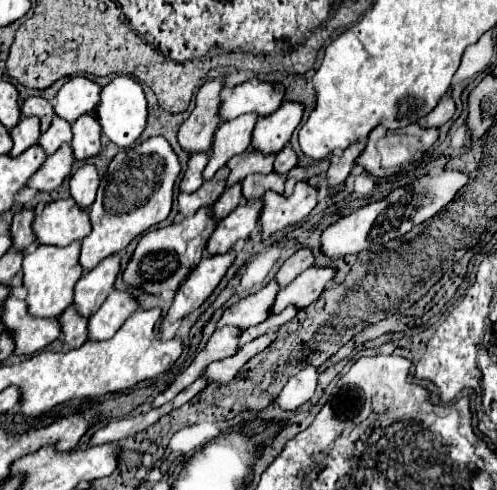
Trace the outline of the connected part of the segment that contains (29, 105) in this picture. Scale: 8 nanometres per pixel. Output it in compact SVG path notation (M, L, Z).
M32 96L32 98L26 98L22 102L22 116L36 116L36 118L40 118L42 130L46 130L46 128L50 128L52 118L56 114L54 114L54 106L46 98Z

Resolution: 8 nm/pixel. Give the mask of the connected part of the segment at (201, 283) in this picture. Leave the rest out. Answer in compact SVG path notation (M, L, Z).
M232 250L226 254L202 258L202 262L190 272L190 276L178 288L174 302L168 310L168 314L164 316L164 320L178 322L184 316L188 316L190 312L194 312L212 294L212 290L218 286L218 282L224 278L224 274L226 274L228 266L234 262L234 258L236 258L236 254Z

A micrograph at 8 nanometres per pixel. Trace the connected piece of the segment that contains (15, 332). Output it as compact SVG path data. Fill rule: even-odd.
M14 296L6 298L2 304L2 324L14 338L14 354L34 354L54 342L60 334L60 324L56 318L38 320L34 316L26 316L26 302Z

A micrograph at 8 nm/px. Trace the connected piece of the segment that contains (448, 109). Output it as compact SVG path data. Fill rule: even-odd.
M452 98L440 100L438 106L436 106L430 114L426 114L422 120L418 120L418 124L420 124L422 128L440 128L442 124L446 124L446 122L452 118L454 110L456 110L456 108L454 108Z

